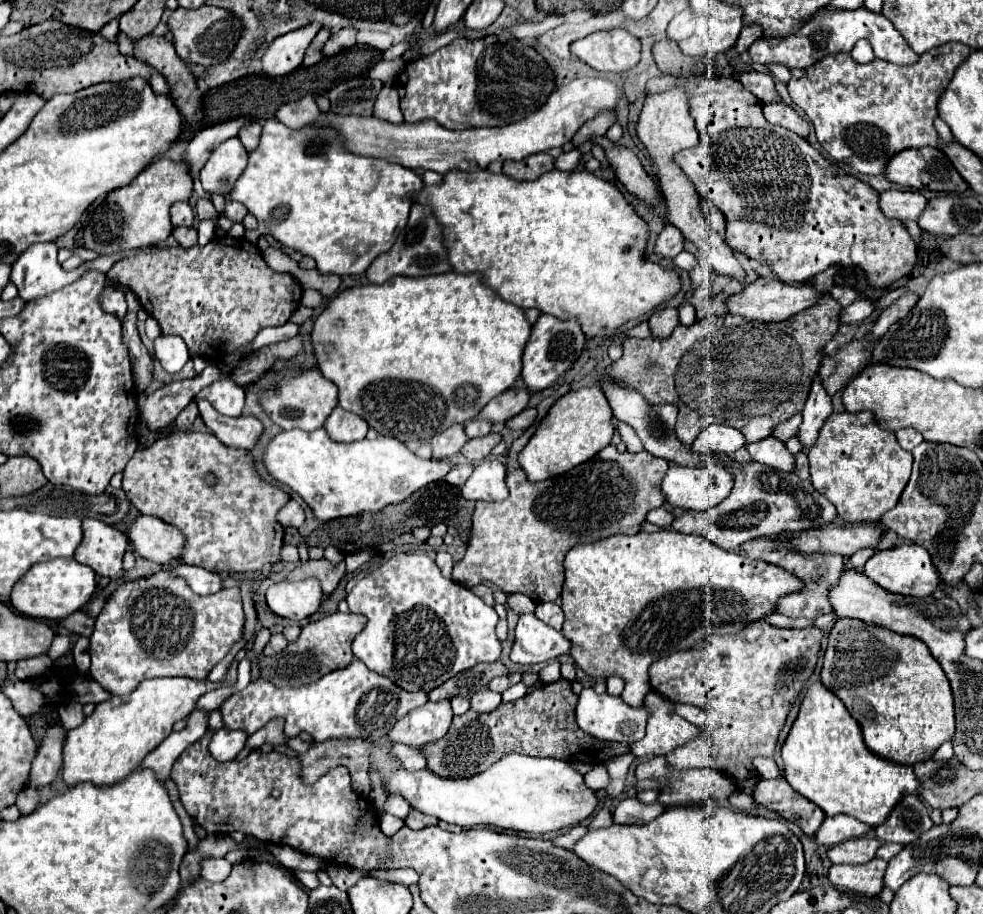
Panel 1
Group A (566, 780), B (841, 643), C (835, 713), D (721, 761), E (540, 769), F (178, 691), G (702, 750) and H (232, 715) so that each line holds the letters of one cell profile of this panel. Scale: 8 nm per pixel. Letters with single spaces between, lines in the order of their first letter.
A E
B
C
D G
F
H

